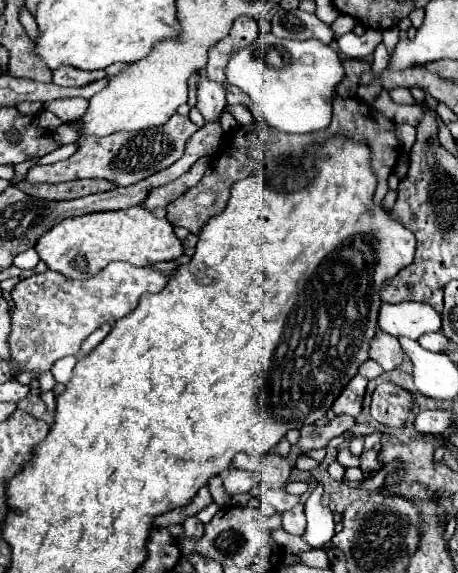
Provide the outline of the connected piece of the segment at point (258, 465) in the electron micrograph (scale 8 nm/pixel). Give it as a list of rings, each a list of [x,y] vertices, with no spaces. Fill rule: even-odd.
[[[238,454],[234,458],[234,468],[260,472],[264,488],[284,488],[284,484],[290,478],[290,470],[292,470],[290,462],[276,454],[268,454],[264,458],[256,458],[256,460],[252,460],[246,454]]]

